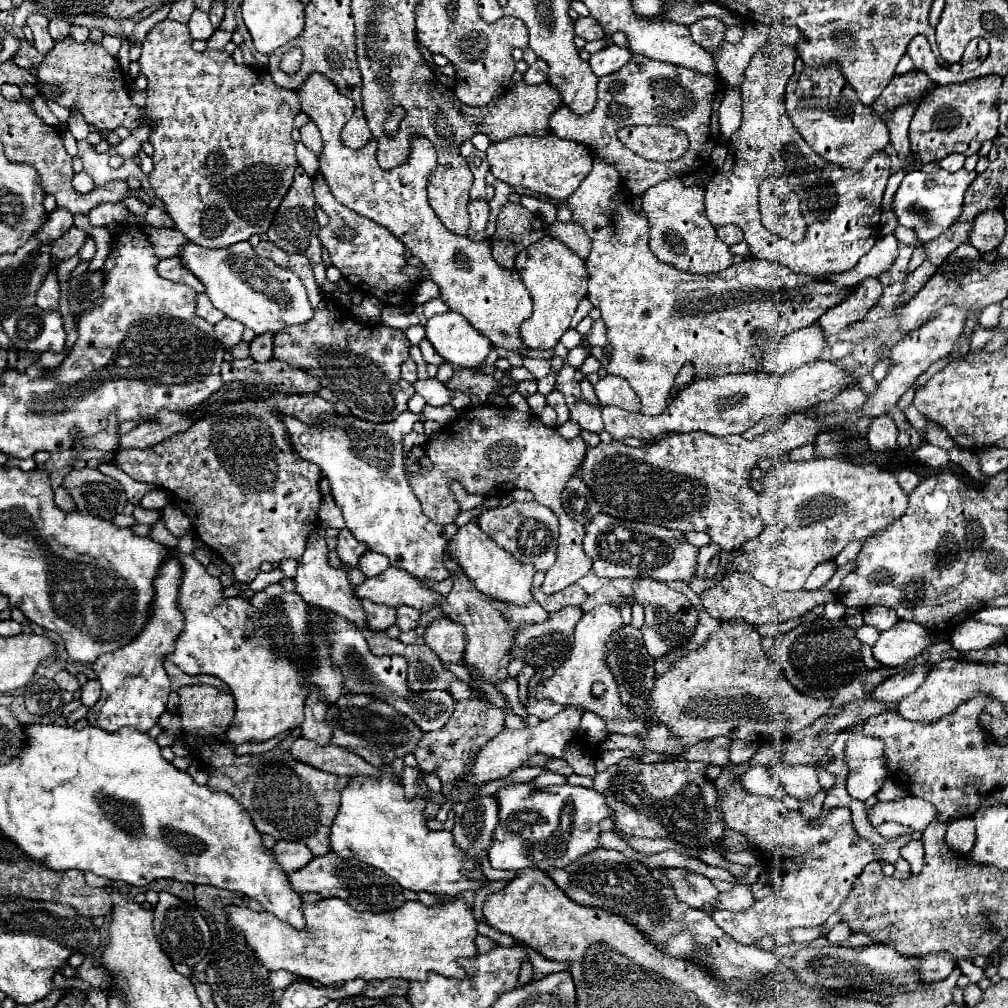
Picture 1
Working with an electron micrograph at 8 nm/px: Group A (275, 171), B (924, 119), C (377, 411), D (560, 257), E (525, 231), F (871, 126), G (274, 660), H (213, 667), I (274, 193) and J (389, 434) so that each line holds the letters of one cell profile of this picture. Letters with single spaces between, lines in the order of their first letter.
A I
B
C
D
E
F
G H
J

